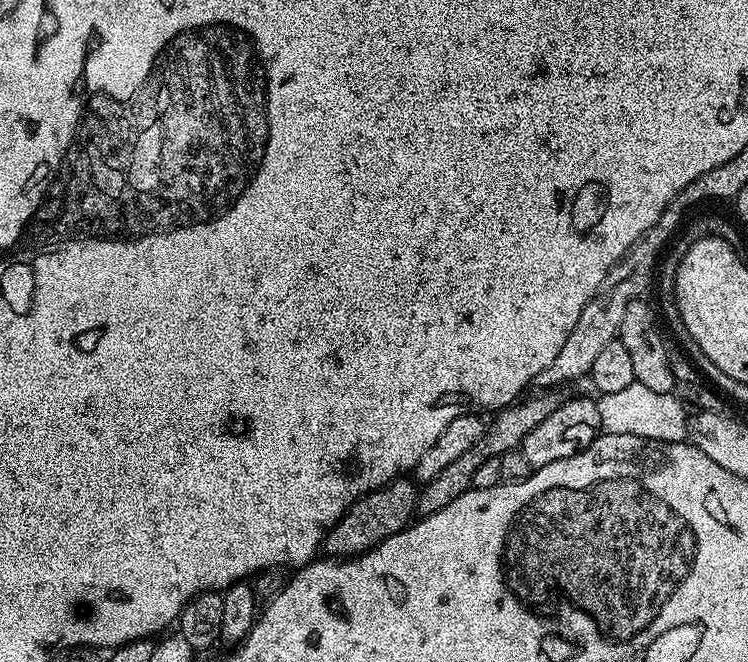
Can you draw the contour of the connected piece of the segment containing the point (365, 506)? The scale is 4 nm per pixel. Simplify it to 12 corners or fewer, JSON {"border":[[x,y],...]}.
{"border":[[397,478],[360,496],[324,535],[332,558],[369,552],[417,515]]}

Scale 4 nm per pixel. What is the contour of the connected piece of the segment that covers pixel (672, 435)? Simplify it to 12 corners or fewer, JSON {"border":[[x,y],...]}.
{"border":[[634,383],[596,400],[601,429],[684,442],[679,395]]}

